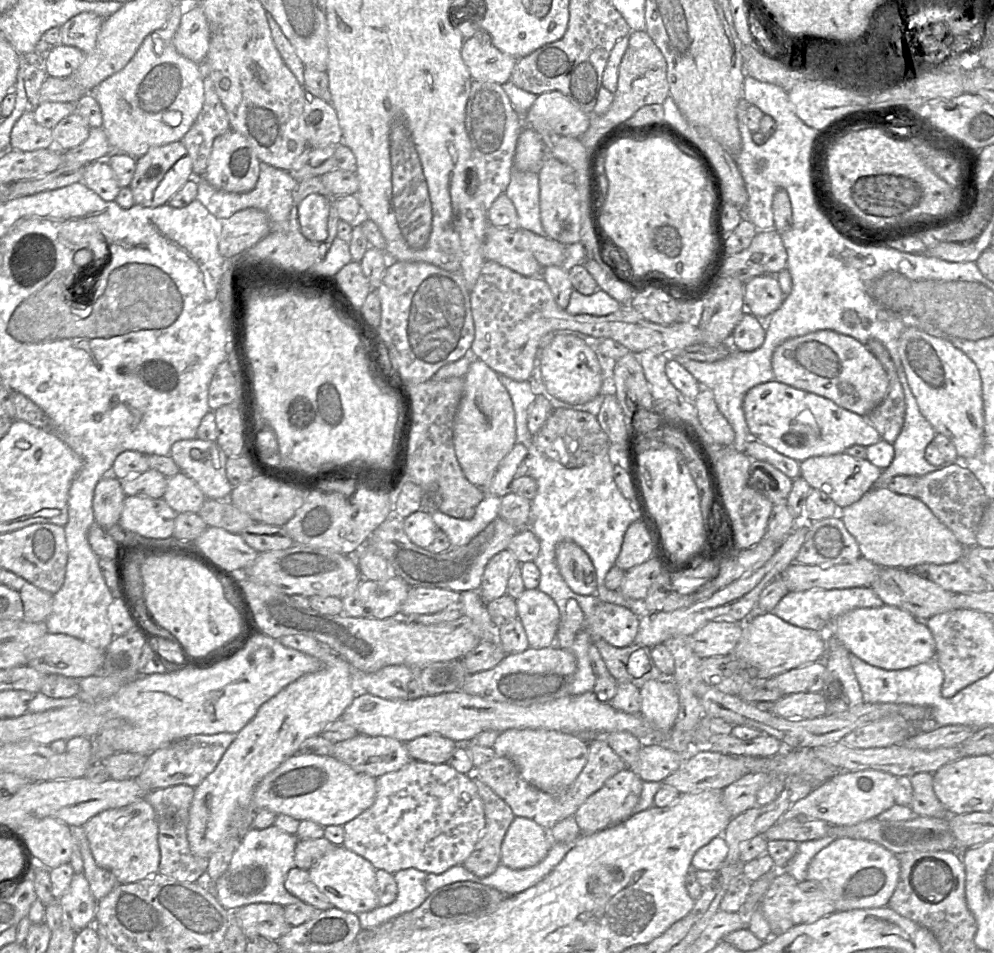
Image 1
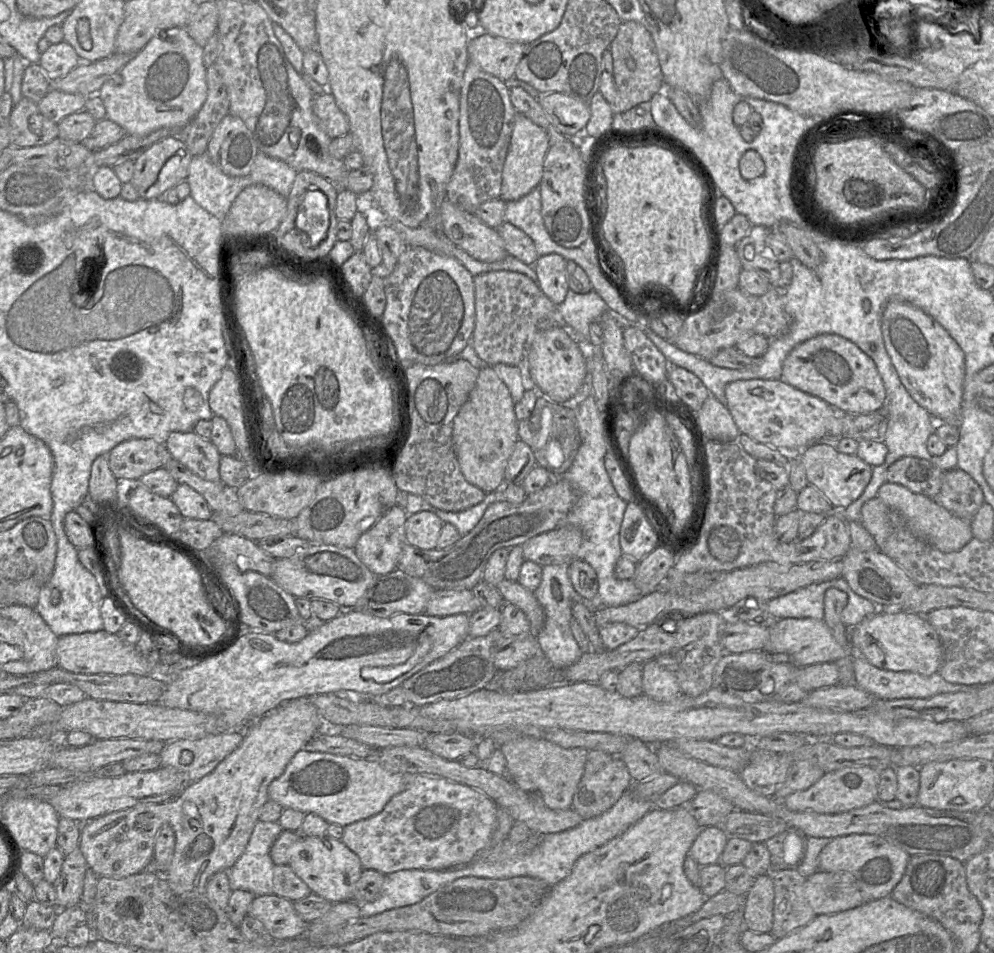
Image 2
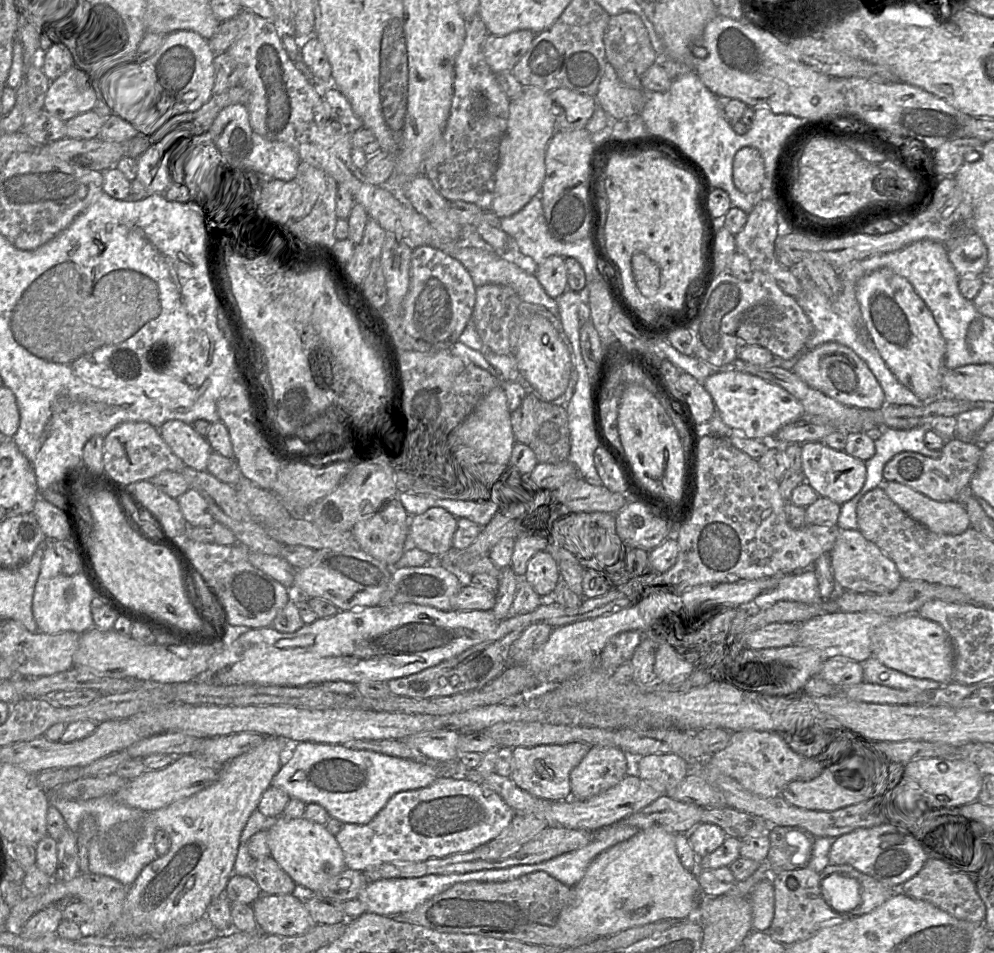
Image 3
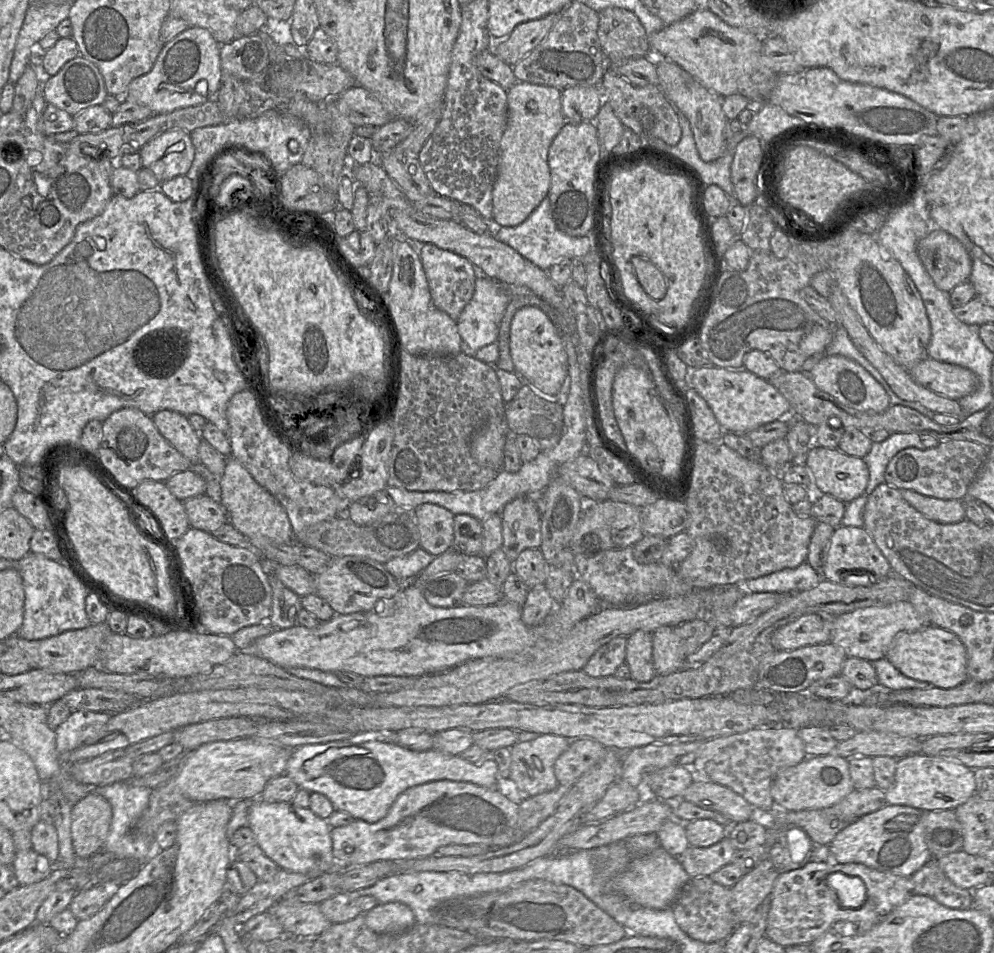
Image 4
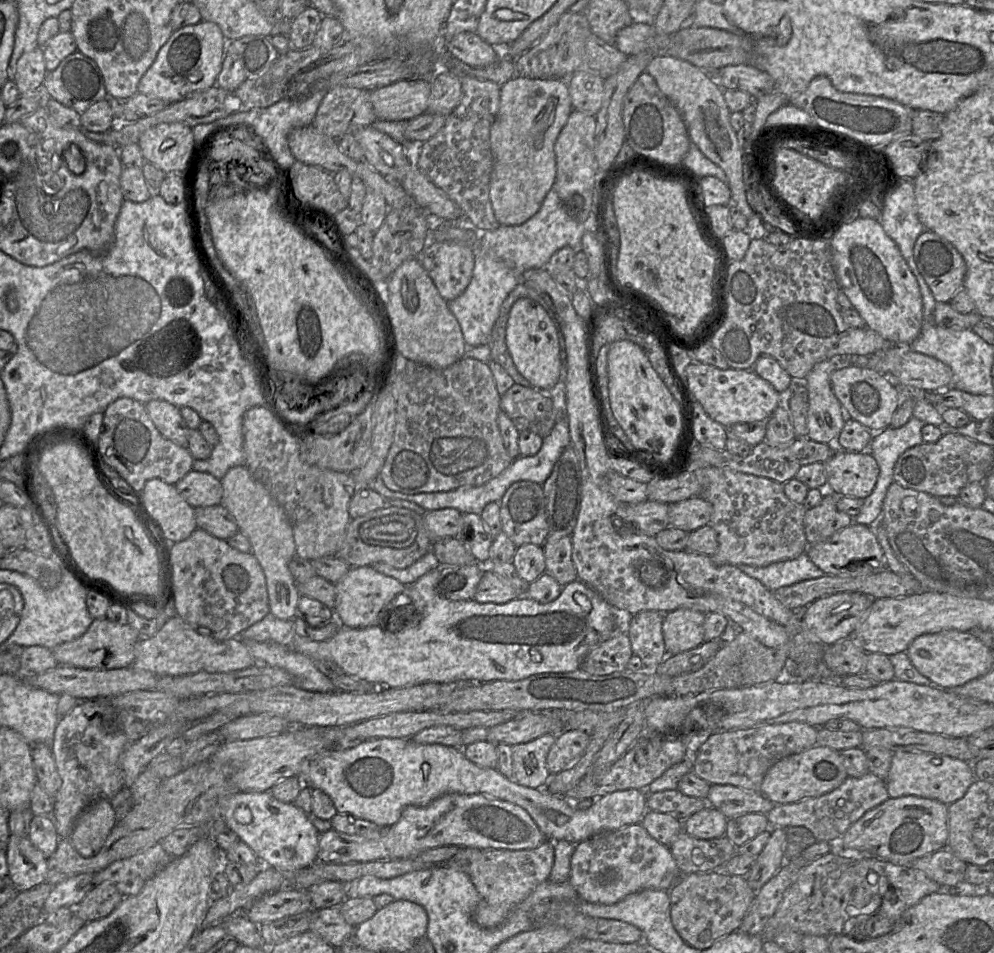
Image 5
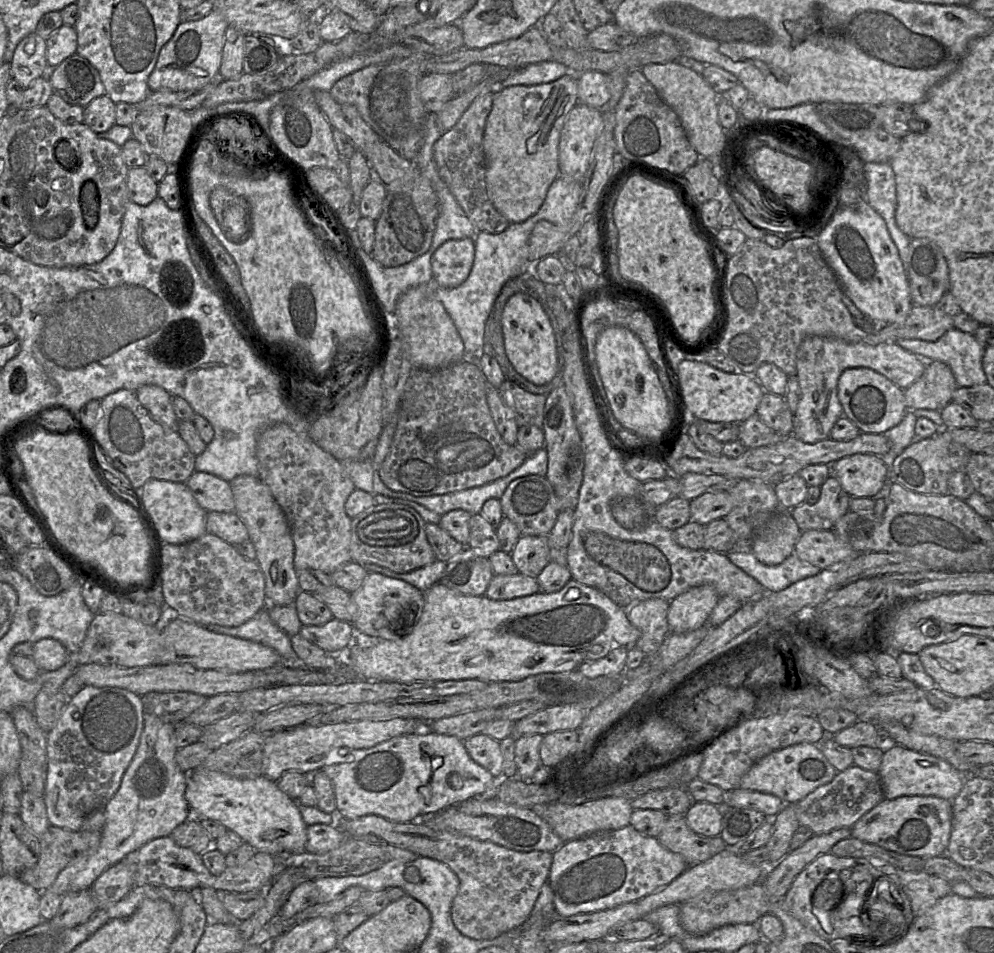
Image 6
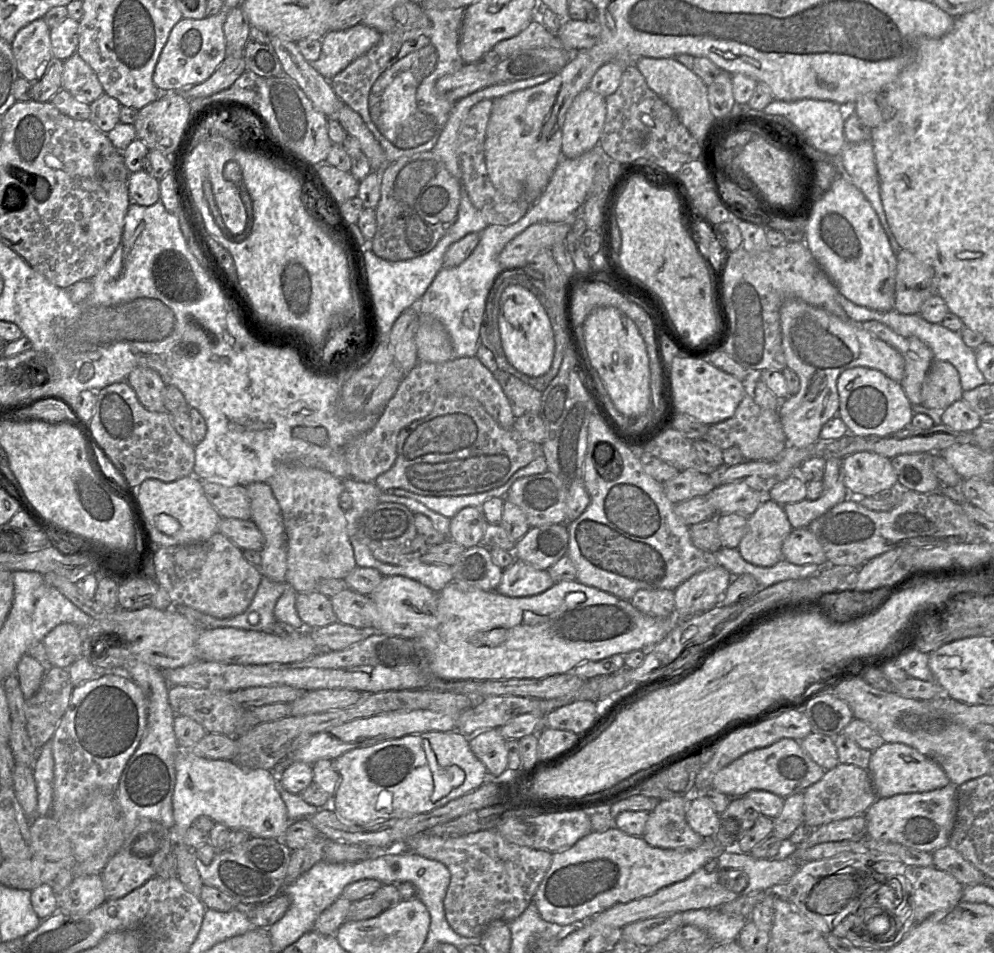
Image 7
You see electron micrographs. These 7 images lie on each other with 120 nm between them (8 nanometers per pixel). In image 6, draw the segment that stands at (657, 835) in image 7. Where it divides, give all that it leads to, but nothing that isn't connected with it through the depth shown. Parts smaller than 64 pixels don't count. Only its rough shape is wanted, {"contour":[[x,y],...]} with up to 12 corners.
{"contour":[[669,816],[657,839],[689,866],[728,848],[720,836],[693,832]]}

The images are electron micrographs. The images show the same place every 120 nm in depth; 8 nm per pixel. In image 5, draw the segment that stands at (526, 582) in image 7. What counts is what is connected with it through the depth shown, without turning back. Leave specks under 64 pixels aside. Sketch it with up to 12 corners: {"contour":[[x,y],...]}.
{"contour":[[485,567],[473,599],[504,604],[526,594]]}

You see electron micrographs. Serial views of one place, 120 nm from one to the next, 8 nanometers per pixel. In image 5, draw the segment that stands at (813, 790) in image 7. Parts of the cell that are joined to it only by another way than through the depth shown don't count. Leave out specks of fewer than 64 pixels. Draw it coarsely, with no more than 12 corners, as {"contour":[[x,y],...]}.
{"contour":[[847,777],[822,796],[775,805],[770,829],[838,843],[888,798],[885,780]]}

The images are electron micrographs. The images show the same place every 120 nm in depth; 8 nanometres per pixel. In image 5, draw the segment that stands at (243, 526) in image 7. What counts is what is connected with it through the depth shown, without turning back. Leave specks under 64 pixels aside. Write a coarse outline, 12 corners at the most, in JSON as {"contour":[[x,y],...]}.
{"contour":[[222,505],[196,507],[197,528],[221,540],[239,532]]}

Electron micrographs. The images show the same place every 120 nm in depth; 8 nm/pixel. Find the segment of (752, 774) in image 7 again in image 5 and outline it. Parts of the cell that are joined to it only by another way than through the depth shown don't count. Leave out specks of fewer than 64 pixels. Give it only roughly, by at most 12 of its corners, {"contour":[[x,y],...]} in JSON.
{"contour":[[815,745],[766,772],[775,805],[815,798],[848,777],[839,752]]}

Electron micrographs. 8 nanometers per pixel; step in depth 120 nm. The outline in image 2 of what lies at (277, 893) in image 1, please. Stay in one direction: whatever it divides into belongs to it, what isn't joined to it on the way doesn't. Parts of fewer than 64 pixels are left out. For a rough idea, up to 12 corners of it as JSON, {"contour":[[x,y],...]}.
{"contour":[[278,821],[256,822],[229,870],[231,891],[273,894]]}

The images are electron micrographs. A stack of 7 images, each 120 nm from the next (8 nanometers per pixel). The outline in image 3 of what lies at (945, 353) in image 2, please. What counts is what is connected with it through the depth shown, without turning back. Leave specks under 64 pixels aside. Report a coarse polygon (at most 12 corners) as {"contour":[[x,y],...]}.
{"contour":[[881,268],[856,298],[877,350],[924,402],[946,342],[911,283]]}

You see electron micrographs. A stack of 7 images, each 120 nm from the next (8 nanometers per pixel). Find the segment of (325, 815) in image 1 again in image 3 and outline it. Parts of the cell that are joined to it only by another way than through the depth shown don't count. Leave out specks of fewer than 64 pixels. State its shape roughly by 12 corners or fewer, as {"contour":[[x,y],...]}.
{"contour":[[299,742],[272,785],[365,825],[441,774],[349,745]]}

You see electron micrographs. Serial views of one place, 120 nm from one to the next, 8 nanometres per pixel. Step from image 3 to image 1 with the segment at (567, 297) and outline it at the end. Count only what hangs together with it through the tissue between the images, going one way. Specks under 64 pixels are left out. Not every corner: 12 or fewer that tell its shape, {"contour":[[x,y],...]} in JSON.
{"contour":[[599,288],[592,295],[573,289],[565,311],[606,316],[622,305]]}

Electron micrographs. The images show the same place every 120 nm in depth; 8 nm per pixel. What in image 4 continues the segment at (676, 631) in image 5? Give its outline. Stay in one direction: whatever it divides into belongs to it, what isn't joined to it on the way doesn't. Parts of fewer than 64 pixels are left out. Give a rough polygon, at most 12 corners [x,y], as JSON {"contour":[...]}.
{"contour":[[674,628],[652,633],[656,675],[685,668],[686,656]]}

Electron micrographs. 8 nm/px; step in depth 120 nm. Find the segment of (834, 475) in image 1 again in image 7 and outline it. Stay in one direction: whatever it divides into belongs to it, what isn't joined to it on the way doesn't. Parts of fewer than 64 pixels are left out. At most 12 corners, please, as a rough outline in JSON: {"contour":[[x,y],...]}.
{"contour":[[870,451],[843,458],[853,498],[898,481],[891,459]]}

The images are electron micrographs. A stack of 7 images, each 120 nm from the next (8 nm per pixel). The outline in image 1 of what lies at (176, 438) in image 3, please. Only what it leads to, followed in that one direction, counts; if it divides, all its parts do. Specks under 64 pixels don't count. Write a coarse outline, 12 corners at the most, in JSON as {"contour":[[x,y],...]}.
{"contour":[[178,440],[170,456],[207,499],[229,500],[216,441]]}

